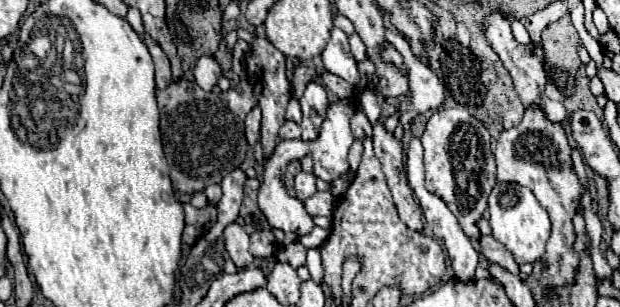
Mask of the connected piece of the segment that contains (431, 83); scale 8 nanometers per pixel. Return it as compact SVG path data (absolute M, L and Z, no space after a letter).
M385 28L385 40L391 42L401 52L401 56L405 58L405 64L409 70L409 90L411 90L409 98L407 96L405 98L395 96L395 98L387 98L385 102L391 106L405 108L403 118L407 116L407 112L411 112L411 108L427 108L427 104L429 104L427 110L435 110L435 108L439 108L439 104L443 106L443 100L447 96L447 88L443 86L441 78L429 66L421 64L413 56L413 52L411 52L411 48L403 36Z

